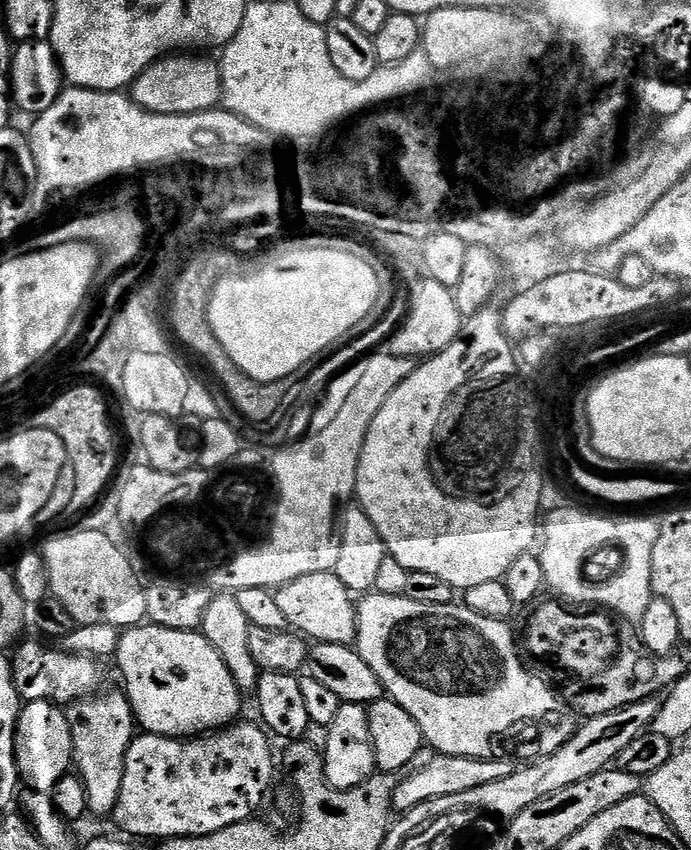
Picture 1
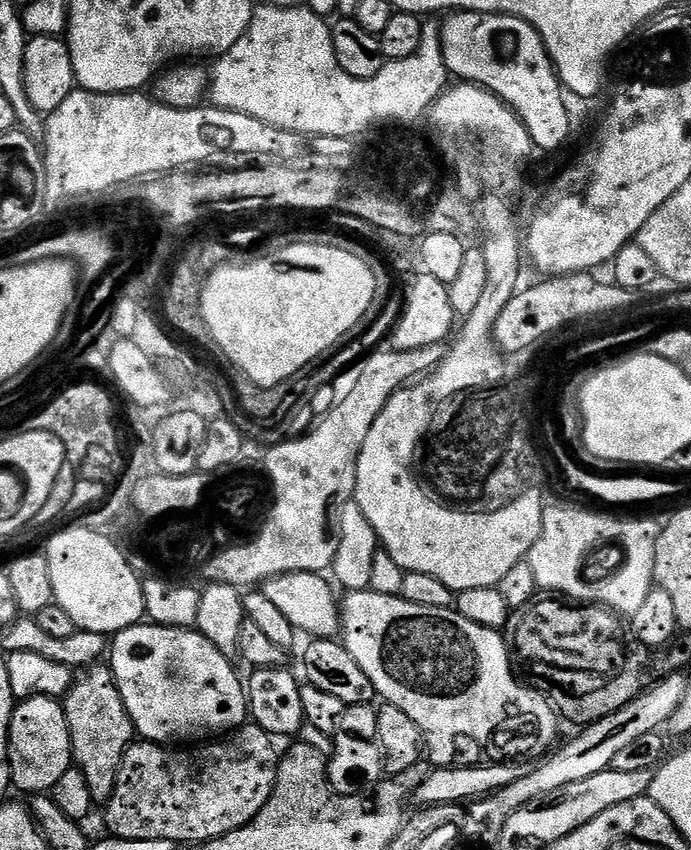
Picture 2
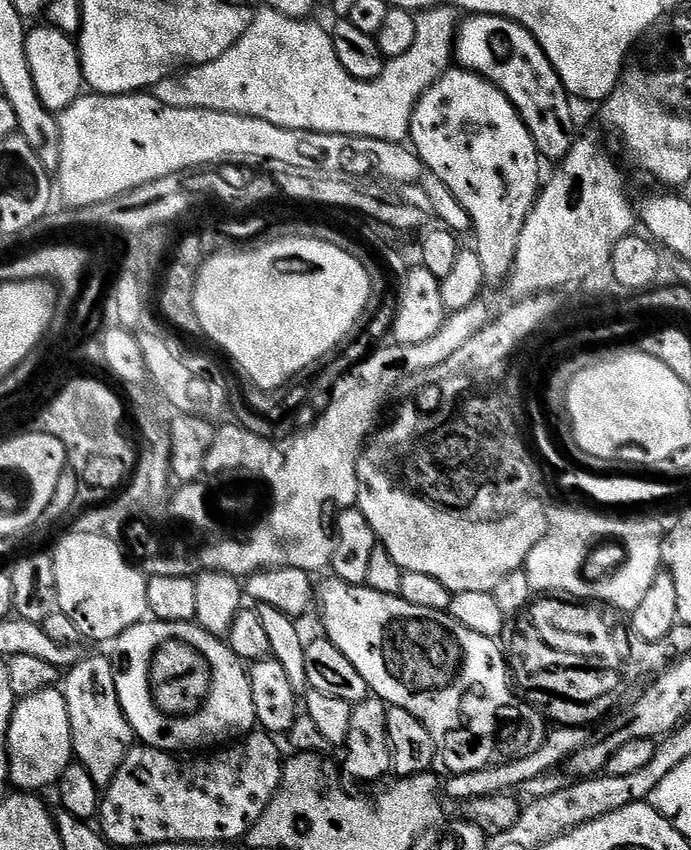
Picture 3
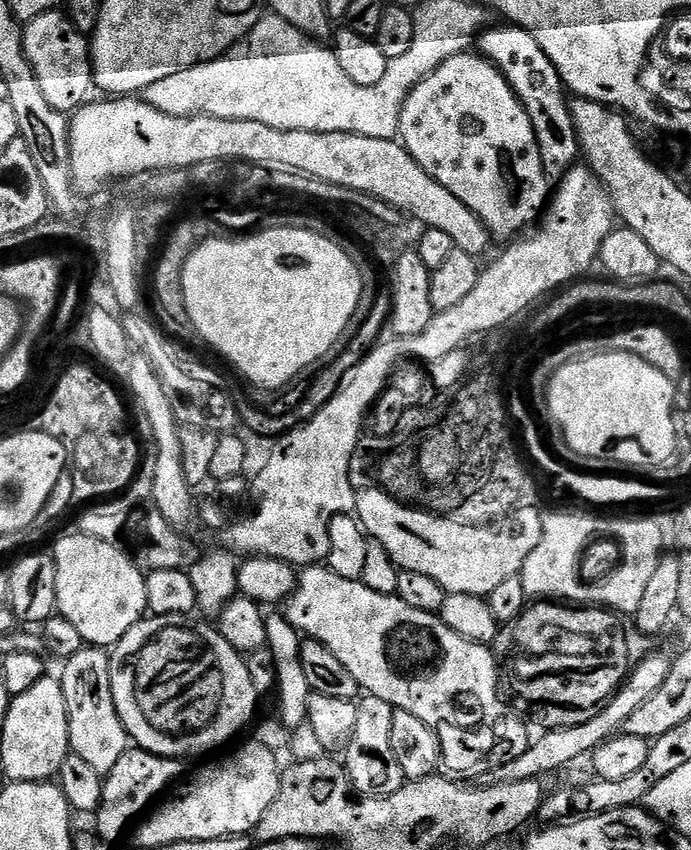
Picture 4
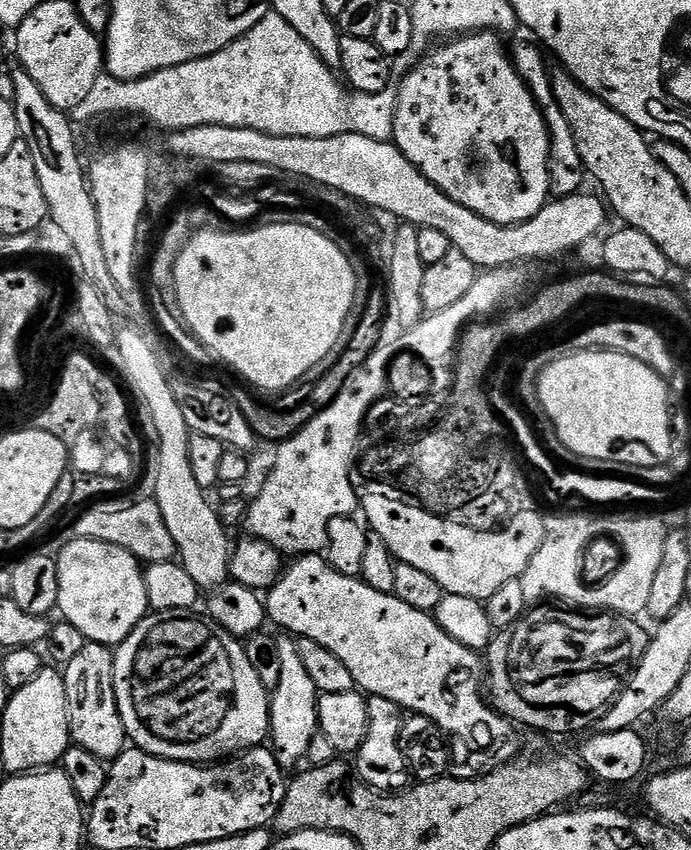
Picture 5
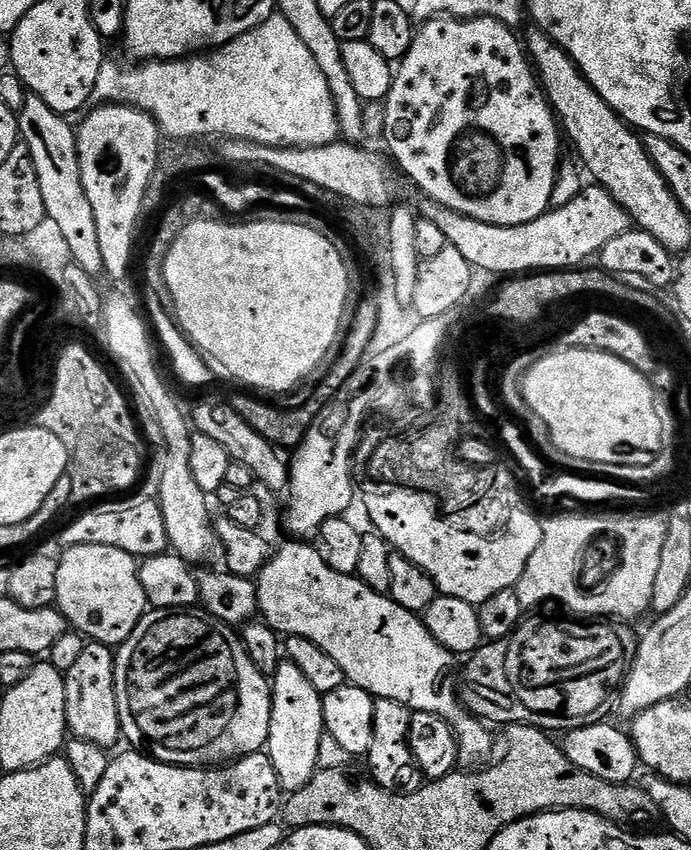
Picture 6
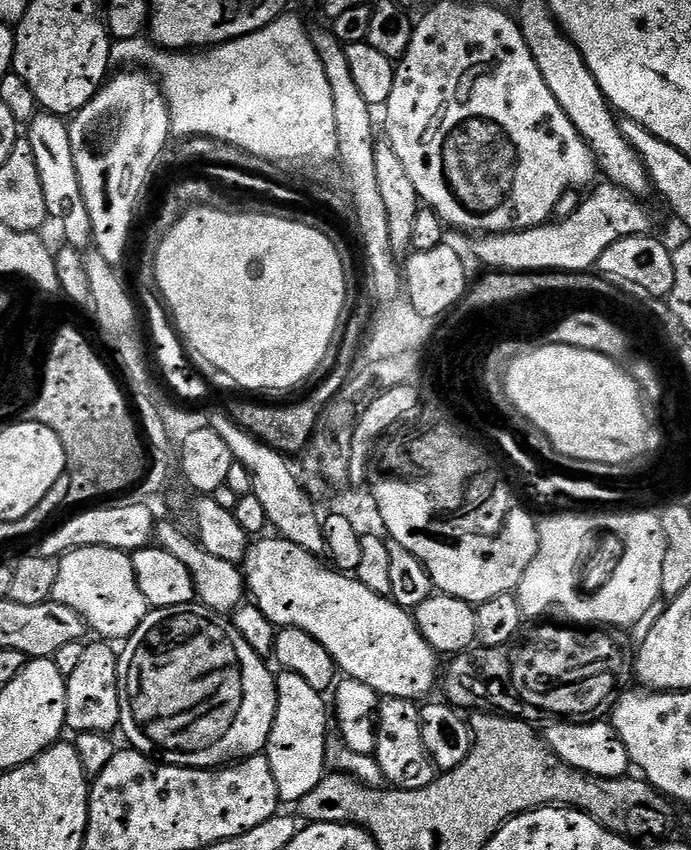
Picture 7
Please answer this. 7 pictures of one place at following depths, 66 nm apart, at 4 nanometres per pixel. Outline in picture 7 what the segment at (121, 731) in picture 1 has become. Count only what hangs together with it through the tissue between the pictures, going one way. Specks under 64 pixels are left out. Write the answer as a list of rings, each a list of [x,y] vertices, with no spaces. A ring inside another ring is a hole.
[[[111,643],[84,644],[82,658],[66,679],[66,725],[73,733],[115,733],[120,727],[120,687],[118,686],[118,652]]]

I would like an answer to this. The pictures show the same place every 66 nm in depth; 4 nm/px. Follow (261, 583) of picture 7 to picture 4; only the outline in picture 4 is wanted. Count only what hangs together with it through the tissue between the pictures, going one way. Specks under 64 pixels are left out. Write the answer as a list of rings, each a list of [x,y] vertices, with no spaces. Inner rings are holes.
[[[308,566],[299,573],[296,591],[286,601],[286,615],[297,632],[308,631],[309,637],[321,640],[330,654],[336,655],[342,666],[354,674],[367,695],[382,698],[382,702],[390,702],[392,708],[410,710],[410,714],[422,718],[422,722],[438,734],[444,755],[442,764],[445,769],[449,768],[449,773],[457,772],[452,774],[460,778],[472,778],[468,776],[475,772],[492,774],[527,750],[530,735],[525,717],[508,716],[509,705],[500,701],[502,676],[495,651],[487,644],[470,642],[470,638],[454,634],[437,613],[414,610],[414,606],[406,606],[399,596],[378,594],[378,590],[370,590],[359,580],[334,574],[327,566]]]

